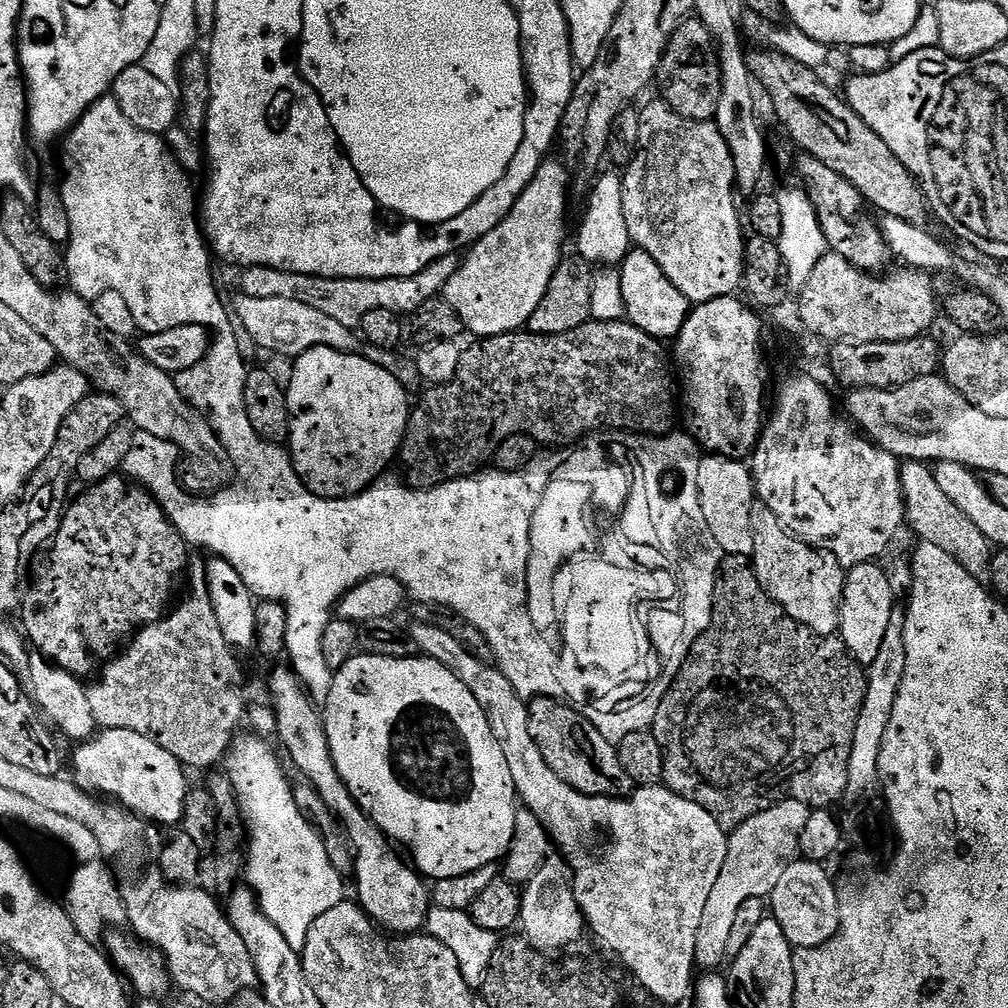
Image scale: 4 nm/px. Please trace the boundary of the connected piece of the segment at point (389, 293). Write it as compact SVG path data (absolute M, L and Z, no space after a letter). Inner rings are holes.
M443 256L441 260L425 263L417 276L406 278L386 278L385 280L347 280L346 278L322 278L310 274L290 274L286 270L270 267L245 268L238 277L239 291L252 298L290 298L293 302L303 302L314 306L322 314L342 322L342 326L359 329L362 318L368 310L390 310L401 314L414 314L422 305L437 299L443 293L446 282L454 278L460 269L461 257ZM408 312L408 313L407 313Z

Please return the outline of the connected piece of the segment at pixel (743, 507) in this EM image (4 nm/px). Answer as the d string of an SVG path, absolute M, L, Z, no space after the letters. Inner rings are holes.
M705 455L698 466L698 474L694 477L695 494L702 504L702 512L706 514L706 523L710 526L710 534L718 538L718 546L729 556L751 557L754 550L754 526L752 525L752 509L757 507L756 481L752 478L752 469L744 460L731 460L725 456Z

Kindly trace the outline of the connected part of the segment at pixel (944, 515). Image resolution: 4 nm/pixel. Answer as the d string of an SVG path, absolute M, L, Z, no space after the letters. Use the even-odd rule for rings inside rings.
M909 460L900 469L902 490L904 491L904 511L906 524L921 537L921 541L930 542L945 550L952 558L964 566L980 583L986 584L992 578L992 545L966 514L946 498L942 486L938 486L935 471L927 463Z

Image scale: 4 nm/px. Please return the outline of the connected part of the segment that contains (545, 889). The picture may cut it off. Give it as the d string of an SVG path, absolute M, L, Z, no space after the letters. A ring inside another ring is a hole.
M548 864L540 868L532 876L528 885L523 885L520 902L520 924L524 928L523 935L532 947L539 952L553 954L563 948L572 948L586 936L586 921L580 915L580 907L572 893L572 885L565 869L556 864Z

